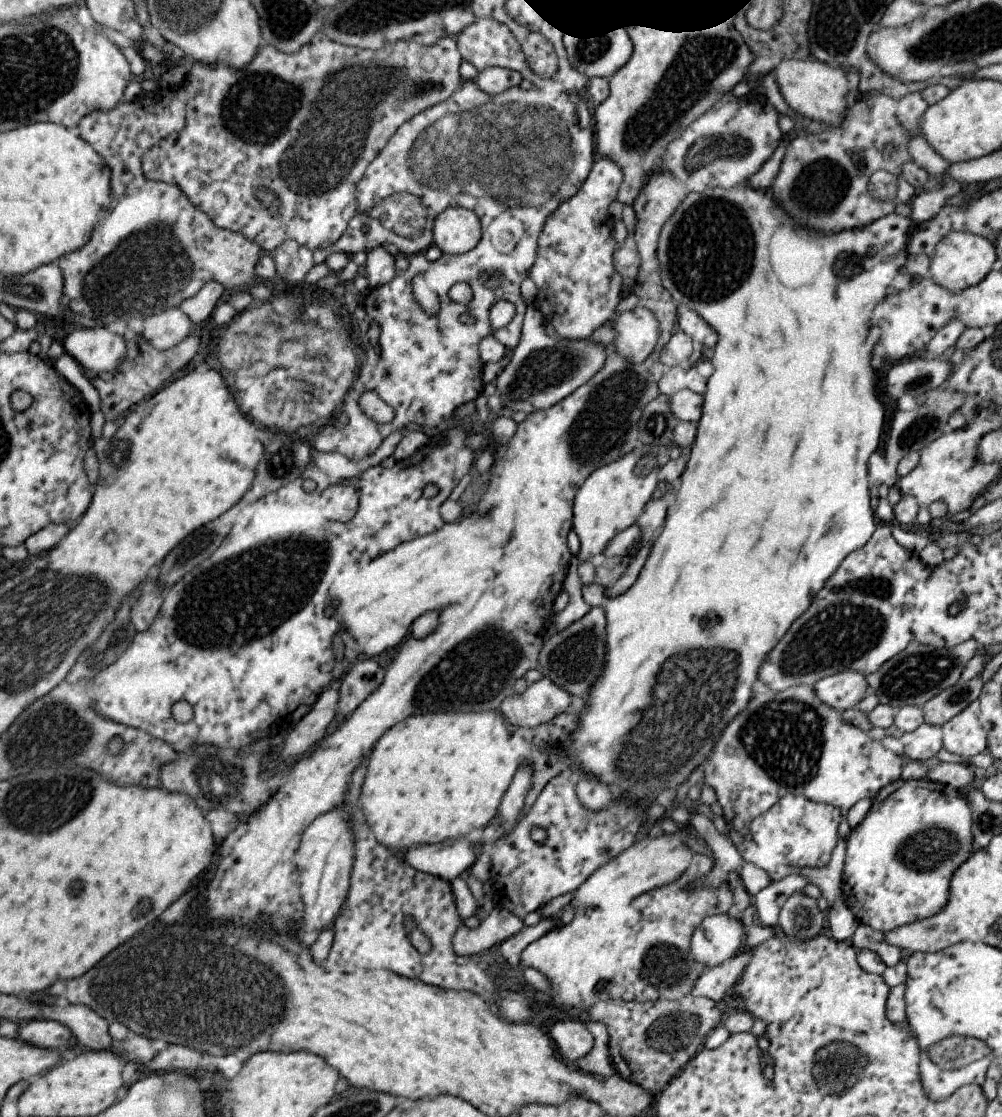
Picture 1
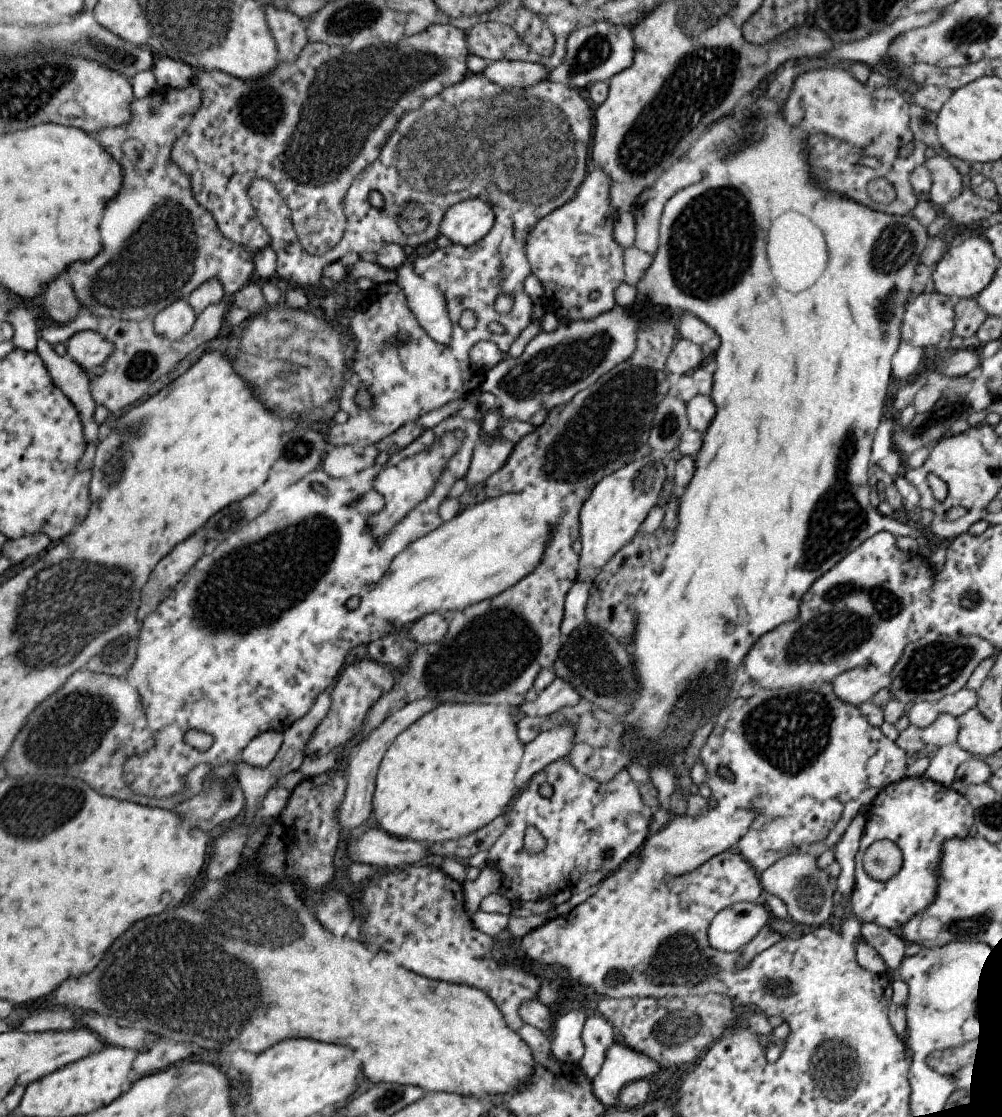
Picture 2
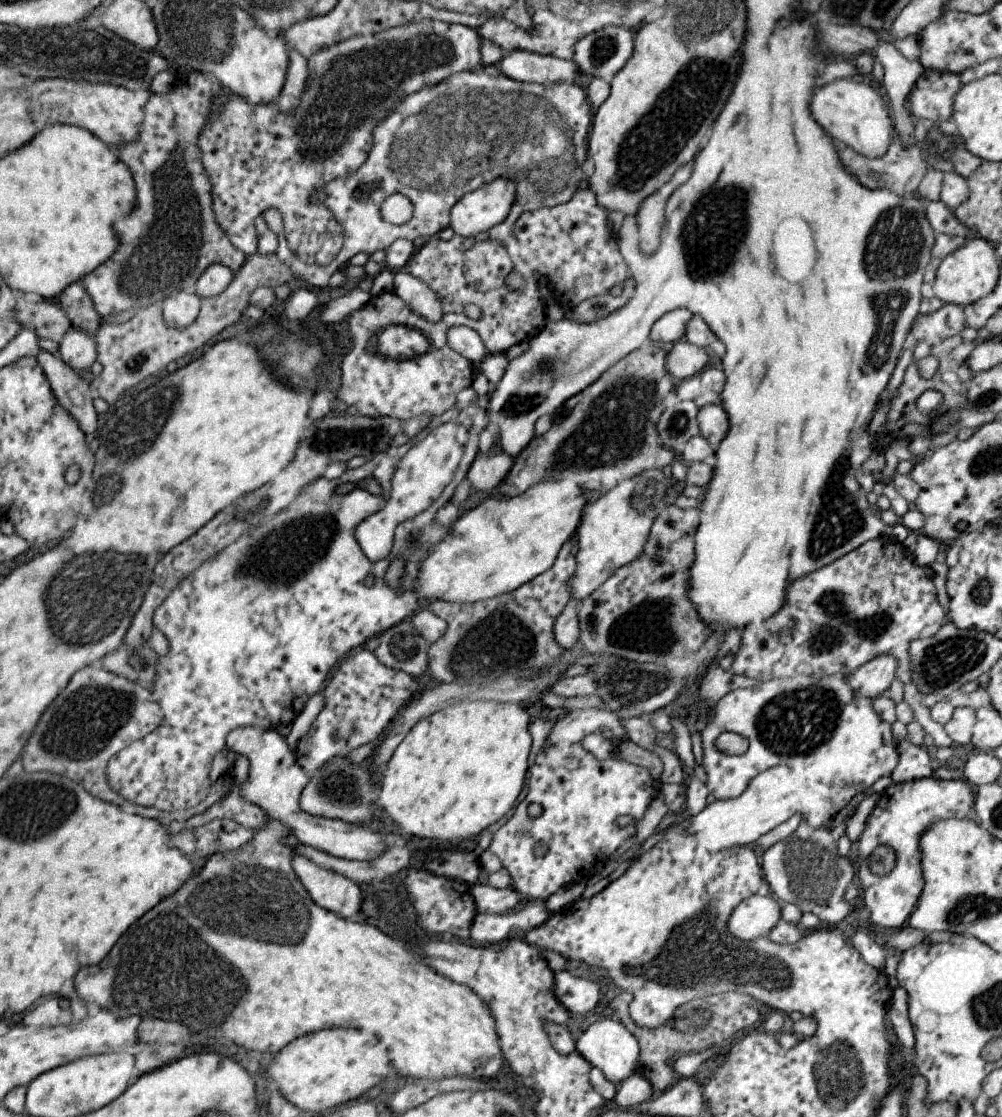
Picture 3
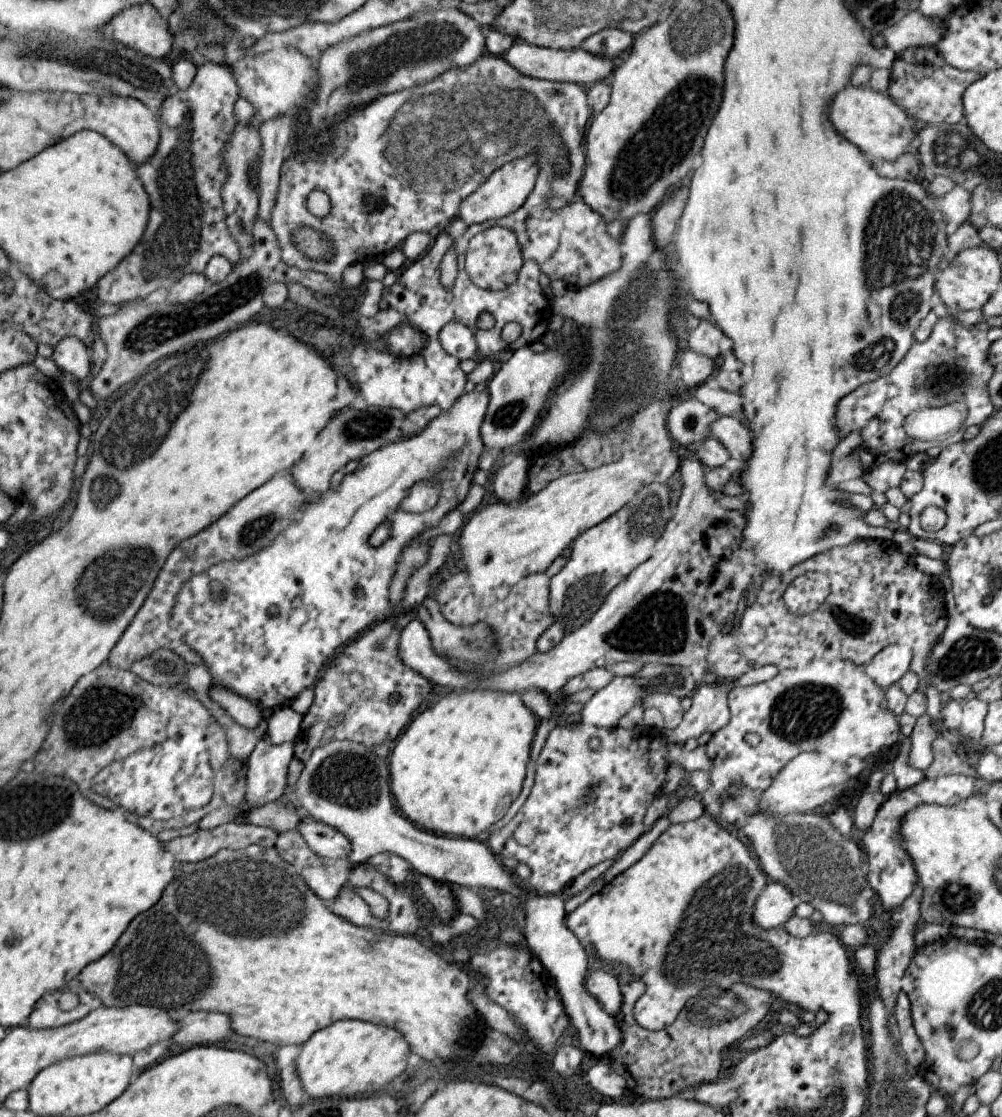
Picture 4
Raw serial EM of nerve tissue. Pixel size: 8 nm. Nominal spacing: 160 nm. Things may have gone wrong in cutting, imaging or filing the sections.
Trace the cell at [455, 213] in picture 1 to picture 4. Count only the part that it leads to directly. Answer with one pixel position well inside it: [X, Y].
[505, 191]

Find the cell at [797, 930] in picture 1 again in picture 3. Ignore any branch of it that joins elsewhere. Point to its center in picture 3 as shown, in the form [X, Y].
[805, 870]

